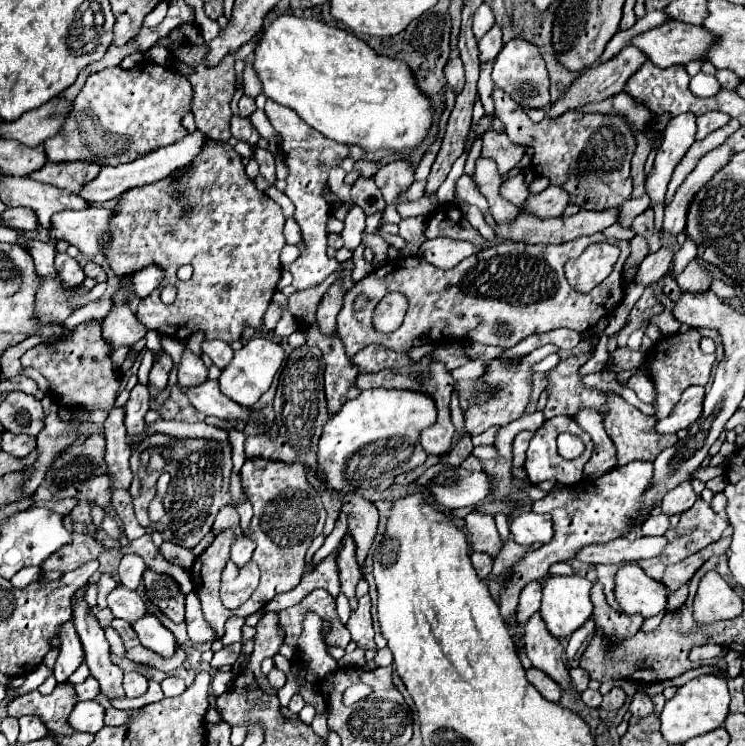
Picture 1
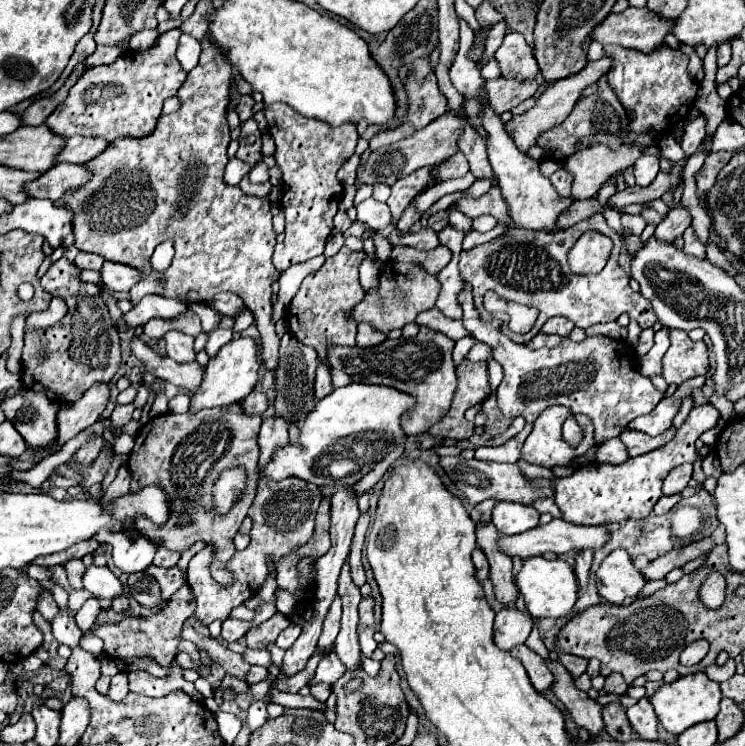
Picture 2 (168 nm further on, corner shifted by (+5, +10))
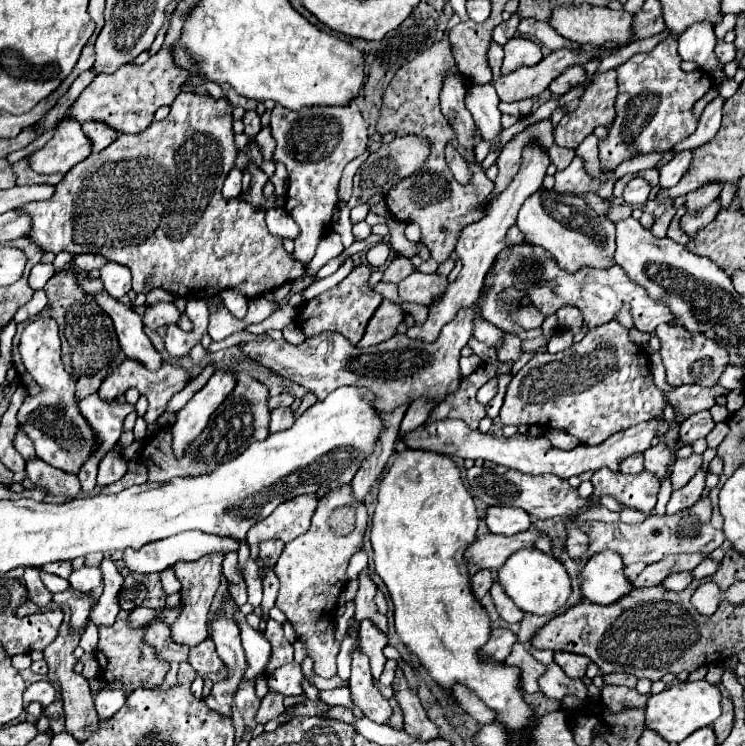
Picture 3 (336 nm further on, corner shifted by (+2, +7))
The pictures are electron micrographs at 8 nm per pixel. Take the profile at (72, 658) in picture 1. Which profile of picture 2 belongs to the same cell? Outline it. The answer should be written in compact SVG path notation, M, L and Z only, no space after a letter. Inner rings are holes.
M44 593L44 595L40 597L40 601L38 601L38 613L40 613L46 621L54 621L54 617L56 617L56 613L60 613L60 609L58 609L56 601L52 599L52 595Z

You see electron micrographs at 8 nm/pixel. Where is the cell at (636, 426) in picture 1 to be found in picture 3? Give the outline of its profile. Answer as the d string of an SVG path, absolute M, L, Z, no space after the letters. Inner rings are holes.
M659 442L657 446L653 446L647 452L643 452L643 456L645 456L645 470L651 472L651 474L655 474L663 482L663 478L667 476L669 464L671 464L671 460L675 456L675 452L667 444Z

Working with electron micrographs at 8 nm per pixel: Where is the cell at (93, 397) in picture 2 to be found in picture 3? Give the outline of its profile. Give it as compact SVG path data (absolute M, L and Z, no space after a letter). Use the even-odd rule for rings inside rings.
M125 358L117 368L113 368L113 372L103 380L101 388L99 388L99 396L105 400L115 400L121 392L127 392L129 388L137 388L143 396L149 400L149 412L143 417L147 424L155 423L157 418L167 410L169 400L173 398L173 394L177 394L179 390L185 388L185 384L191 380L191 374L187 368L177 366L177 364L167 364L163 362L163 368L159 368L159 372L151 372L147 368L143 368L143 364L139 364L137 360Z

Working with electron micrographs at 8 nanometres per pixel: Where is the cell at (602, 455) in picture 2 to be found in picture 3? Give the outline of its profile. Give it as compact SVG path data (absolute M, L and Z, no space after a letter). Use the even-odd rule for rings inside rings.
M643 454L629 456L627 460L621 462L621 472L623 474L639 474L643 472Z

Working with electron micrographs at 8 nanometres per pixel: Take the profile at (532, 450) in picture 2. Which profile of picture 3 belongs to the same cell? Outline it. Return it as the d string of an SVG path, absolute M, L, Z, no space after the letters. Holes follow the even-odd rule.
M547 430L545 432L545 438L555 446L555 448L561 448L561 450L571 450L575 446L579 446L581 442L575 440L575 436L563 432L563 430Z

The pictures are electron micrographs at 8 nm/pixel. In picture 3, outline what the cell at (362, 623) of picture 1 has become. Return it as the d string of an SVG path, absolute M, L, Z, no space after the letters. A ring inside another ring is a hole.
M363 620L361 622L361 630L359 630L357 648L359 648L359 652L363 652L371 660L373 680L379 680L379 676L383 672L383 666L387 662L387 658L383 656L383 648L385 646L387 646L385 634L371 620Z

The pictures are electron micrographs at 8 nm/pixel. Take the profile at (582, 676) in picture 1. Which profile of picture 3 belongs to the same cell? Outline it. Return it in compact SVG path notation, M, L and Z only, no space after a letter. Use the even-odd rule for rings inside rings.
M555 652L555 662L563 668L563 672L569 676L569 678L581 678L585 676L585 670L587 670L587 656L581 656L581 654L571 654L571 652Z

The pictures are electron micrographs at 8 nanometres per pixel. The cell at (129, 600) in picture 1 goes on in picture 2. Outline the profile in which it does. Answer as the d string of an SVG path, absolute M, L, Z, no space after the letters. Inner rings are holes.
M88 567L84 573L84 589L100 599L116 599L124 595L124 585L108 567Z

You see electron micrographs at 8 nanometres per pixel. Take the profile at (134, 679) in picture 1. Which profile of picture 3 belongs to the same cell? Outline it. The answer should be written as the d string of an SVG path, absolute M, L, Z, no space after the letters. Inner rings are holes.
M101 690L95 694L95 710L99 720L111 718L121 706L125 704L125 692L123 690Z

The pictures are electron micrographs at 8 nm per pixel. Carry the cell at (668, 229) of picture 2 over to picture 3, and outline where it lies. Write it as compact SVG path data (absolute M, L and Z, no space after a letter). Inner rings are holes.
M707 184L703 188L697 188L695 192L689 192L687 194L687 202L685 202L687 210L693 212L697 208L703 208L703 206L711 204L719 196L721 190L723 190L723 184Z

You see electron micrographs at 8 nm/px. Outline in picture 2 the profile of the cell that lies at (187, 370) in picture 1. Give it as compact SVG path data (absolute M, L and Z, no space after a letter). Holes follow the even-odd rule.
M168 331L164 335L164 341L166 341L166 353L168 357L172 357L174 361L178 363L188 363L188 361L194 361L196 359L196 353L194 353L194 337L188 337L180 331Z

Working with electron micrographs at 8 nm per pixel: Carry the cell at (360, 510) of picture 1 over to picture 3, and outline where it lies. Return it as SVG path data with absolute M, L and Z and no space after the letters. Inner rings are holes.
M367 574L359 576L359 592L355 598L355 618L357 620L371 620L383 634L387 634L389 630L389 622L385 616L381 616L377 612L377 606L373 602L375 598L375 584L371 582L371 578Z

